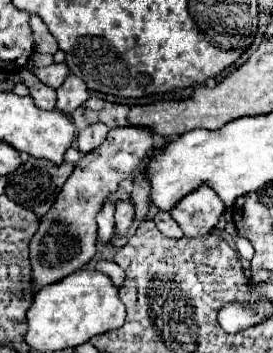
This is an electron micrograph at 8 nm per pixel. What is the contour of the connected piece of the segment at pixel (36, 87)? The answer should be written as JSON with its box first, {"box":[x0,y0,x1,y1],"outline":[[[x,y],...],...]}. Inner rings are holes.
{"box":[22,71,56,109],"outline":[[[22,71],[24,79],[26,79],[26,85],[30,89],[30,97],[34,99],[34,105],[40,107],[40,109],[54,109],[56,107],[56,91],[48,85],[42,85],[34,75],[30,75],[30,71]]]}

